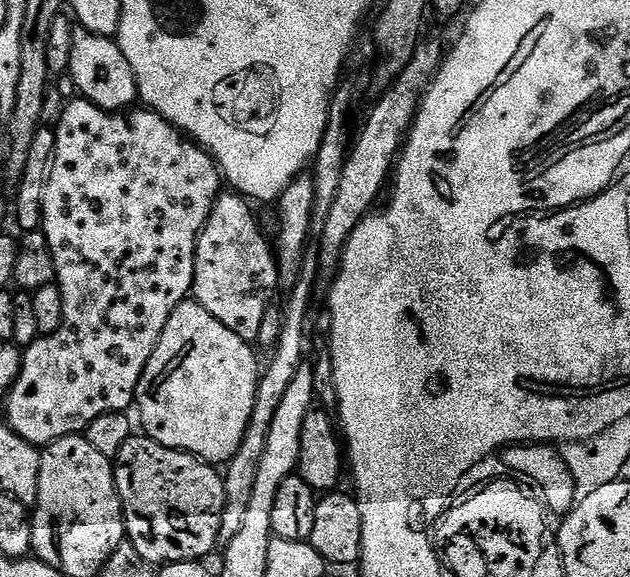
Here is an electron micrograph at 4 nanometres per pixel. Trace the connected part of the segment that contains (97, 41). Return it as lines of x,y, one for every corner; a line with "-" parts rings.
80,28
74,29
71,64
67,74
68,77
73,77
73,82
77,85
76,93
80,97
104,110
125,112
138,101
135,72
131,72
131,64
127,64
127,56
123,56
114,39
95,36

